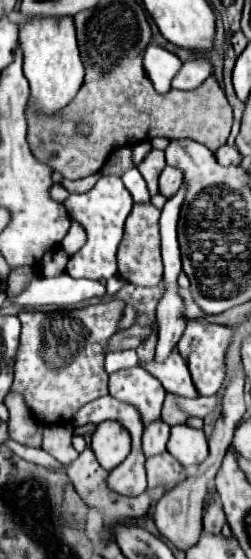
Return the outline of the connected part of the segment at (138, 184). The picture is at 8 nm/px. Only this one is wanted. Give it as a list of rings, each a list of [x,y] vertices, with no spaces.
[[[132,167],[130,171],[126,171],[122,175],[122,181],[124,181],[126,189],[130,191],[134,203],[146,203],[146,201],[150,201],[150,193],[146,189],[146,181],[142,179],[142,175],[140,175],[140,171],[136,167]]]

